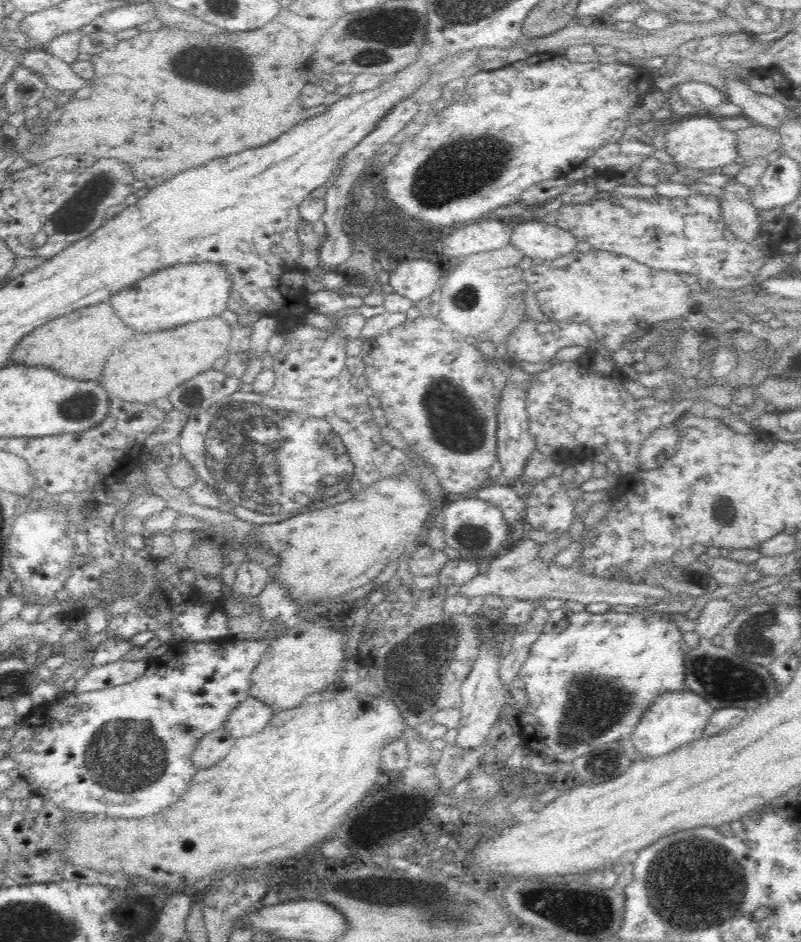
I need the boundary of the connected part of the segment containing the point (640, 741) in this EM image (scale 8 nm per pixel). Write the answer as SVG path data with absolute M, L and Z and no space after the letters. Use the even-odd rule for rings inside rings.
M688 690L666 692L660 696L660 700L654 700L654 704L642 716L629 740L640 756L648 756L648 758L664 756L692 740L702 738L702 732L712 716L712 710L714 708L708 706L708 702L702 698L702 695L695 692Z

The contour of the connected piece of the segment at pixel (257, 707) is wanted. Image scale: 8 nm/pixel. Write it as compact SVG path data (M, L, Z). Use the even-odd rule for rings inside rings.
M249 696L228 715L224 727L235 739L252 736L264 730L270 718L272 718L272 708L257 698Z

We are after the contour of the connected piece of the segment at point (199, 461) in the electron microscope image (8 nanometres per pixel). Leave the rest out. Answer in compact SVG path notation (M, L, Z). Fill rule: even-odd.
M308 318L304 321L304 326L288 334L282 352L276 356L273 368L275 383L268 392L261 395L244 391L235 392L230 399L212 405L206 412L200 412L196 416L192 414L173 424L171 429L176 434L183 459L189 463L200 481L215 487L223 495L224 499L232 505L235 513L248 509L270 514L271 519L279 517L272 516L272 512L280 512L279 502L282 502L280 482L282 480L286 482L284 474L292 474L292 472L280 472L280 468L286 470L286 464L278 460L278 456L282 456L278 444L282 442L276 440L282 436L280 432L282 428L276 424L282 424L286 432L288 424L292 424L290 412L306 418L328 418L337 437L343 440L346 453L354 463L355 471L348 490L340 492L338 496L332 496L330 500L318 500L307 507L300 507L294 510L291 516L312 508L326 508L344 502L356 492L364 490L366 486L382 478L400 475L400 468L409 469L405 452L404 454L400 452L400 458L376 460L382 456L382 452L394 448L384 442L381 427L372 420L372 405L375 402L371 394L363 382L348 371L344 363L347 358L347 341L348 337L340 332L332 336L326 329L316 328L312 325L312 319ZM332 340L334 340L334 356L331 358Z

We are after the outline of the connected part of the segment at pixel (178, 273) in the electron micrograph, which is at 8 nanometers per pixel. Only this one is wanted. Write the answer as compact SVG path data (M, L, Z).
M176 264L172 268L164 268L160 272L154 272L152 276L146 276L138 280L136 284L130 284L128 288L122 288L116 296L112 296L112 306L116 314L120 316L126 326L130 326L136 332L160 332L168 330L180 324L212 318L221 315L228 308L231 278L224 267L218 264Z

